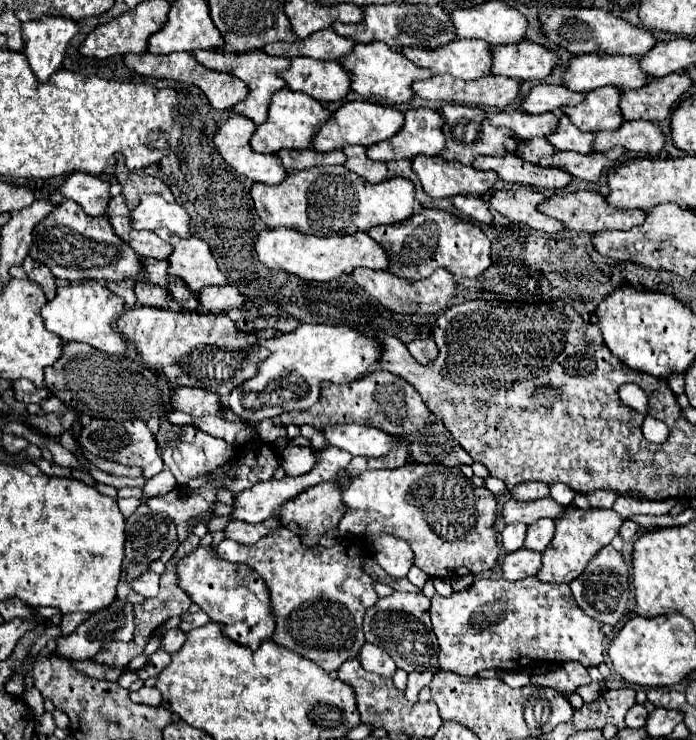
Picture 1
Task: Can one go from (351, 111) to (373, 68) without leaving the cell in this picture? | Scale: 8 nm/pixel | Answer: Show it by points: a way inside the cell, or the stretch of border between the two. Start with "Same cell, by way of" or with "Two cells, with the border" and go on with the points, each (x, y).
Two cells, with the border (363, 99), (373, 103), (380, 103), (389, 107), (393, 107)

